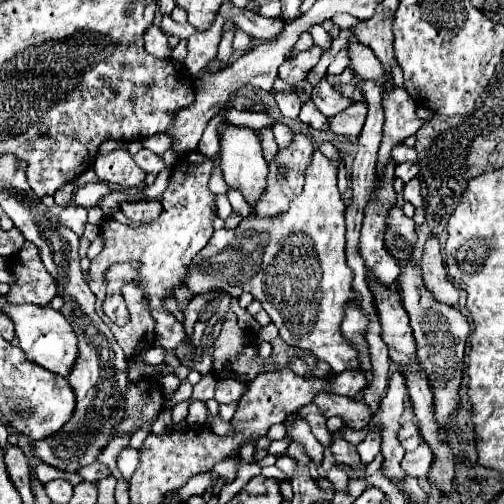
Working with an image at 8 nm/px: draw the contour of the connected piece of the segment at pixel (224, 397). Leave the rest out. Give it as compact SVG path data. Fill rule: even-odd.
M218 380L216 384L216 400L220 404L226 404L226 402L236 402L242 398L242 392L244 392L246 384L238 382L238 380Z

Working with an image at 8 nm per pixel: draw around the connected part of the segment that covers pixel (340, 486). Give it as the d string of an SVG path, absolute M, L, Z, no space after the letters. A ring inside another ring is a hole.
M334 462L332 468L328 470L328 480L332 482L334 490L342 490L344 492L348 488L348 474L344 472L344 468L338 462Z

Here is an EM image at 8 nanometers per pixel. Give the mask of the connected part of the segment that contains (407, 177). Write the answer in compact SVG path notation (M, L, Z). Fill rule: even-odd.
M404 162L404 164L398 164L396 166L396 178L402 178L402 182L410 182L414 176L418 176L420 168L418 164L410 164L410 162Z

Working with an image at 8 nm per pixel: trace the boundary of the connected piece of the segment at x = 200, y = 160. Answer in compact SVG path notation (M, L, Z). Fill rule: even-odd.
M190 152L178 160L172 168L172 176L168 188L162 194L162 214L146 226L130 226L122 224L114 218L104 218L100 224L100 234L104 238L102 252L90 262L88 268L88 286L96 294L96 312L108 328L112 330L116 342L122 346L128 360L136 358L142 350L154 344L154 330L156 320L152 318L148 308L166 308L166 300L172 298L174 288L184 286L184 272L188 272L188 264L192 264L194 256L208 244L212 236L212 220L216 218L216 204L214 194L208 190L208 178L212 174L212 160L202 156L200 152ZM118 262L138 262L138 276L121 290L128 312L130 322L126 326L116 326L102 311L104 298L106 298L106 280L104 272Z

